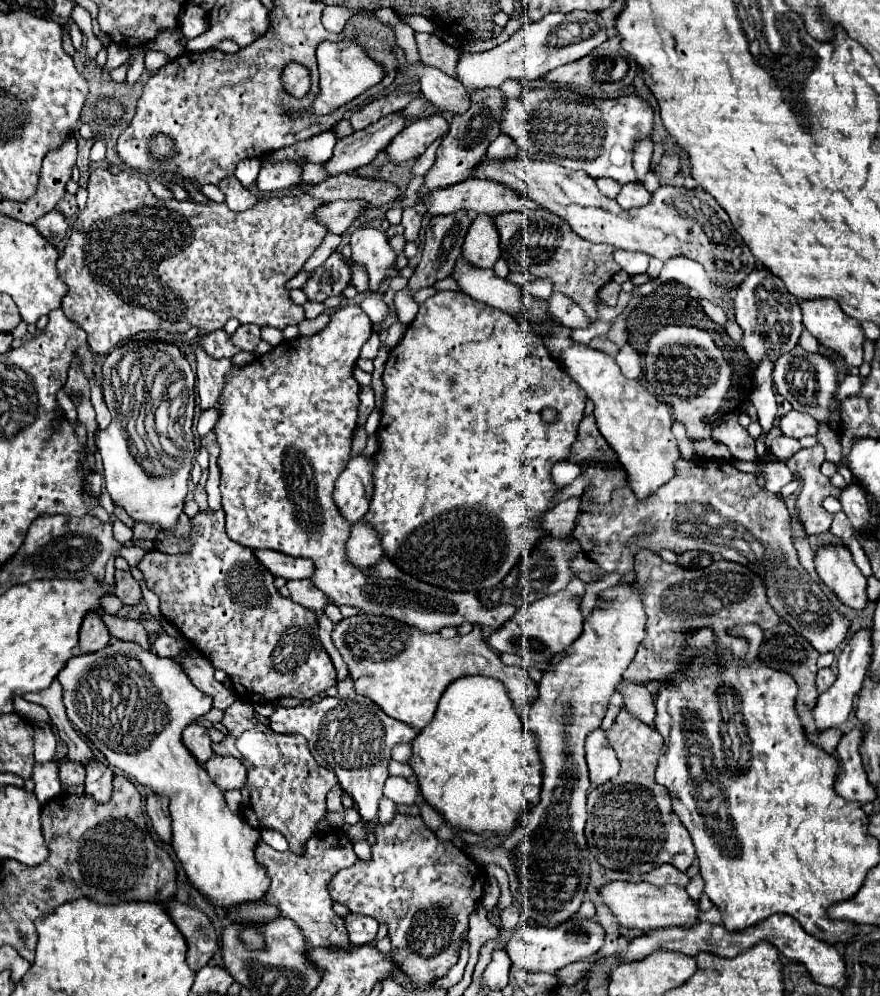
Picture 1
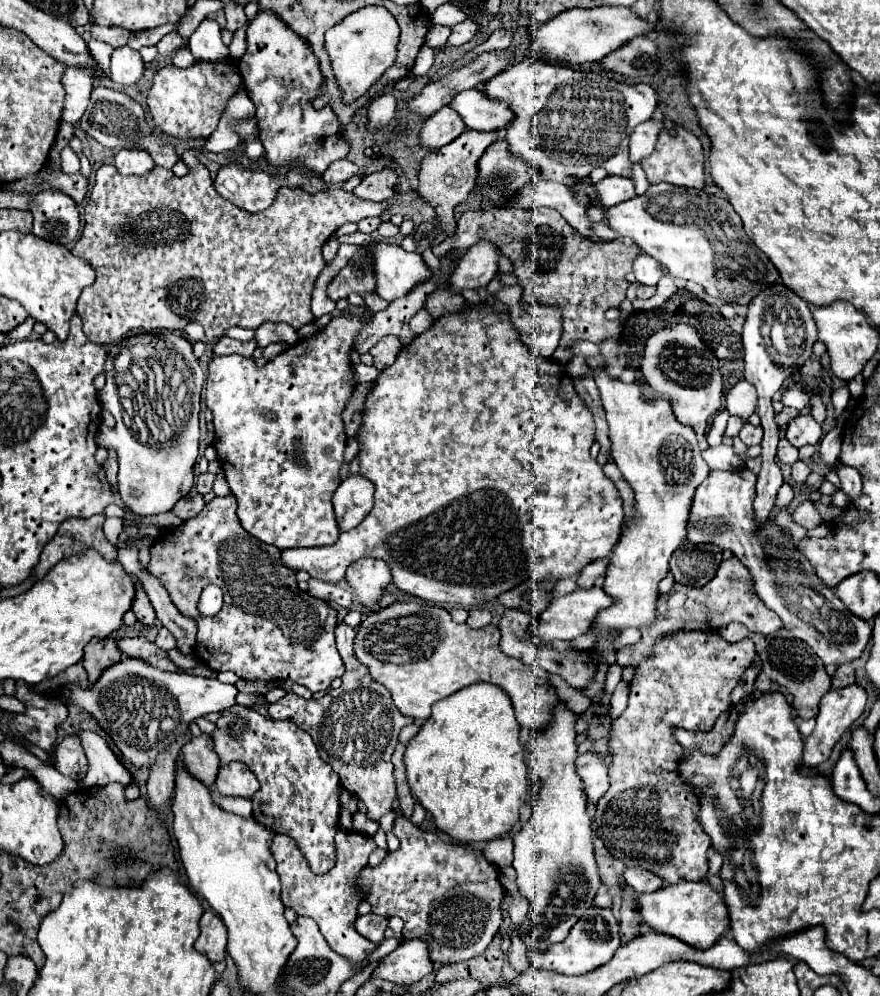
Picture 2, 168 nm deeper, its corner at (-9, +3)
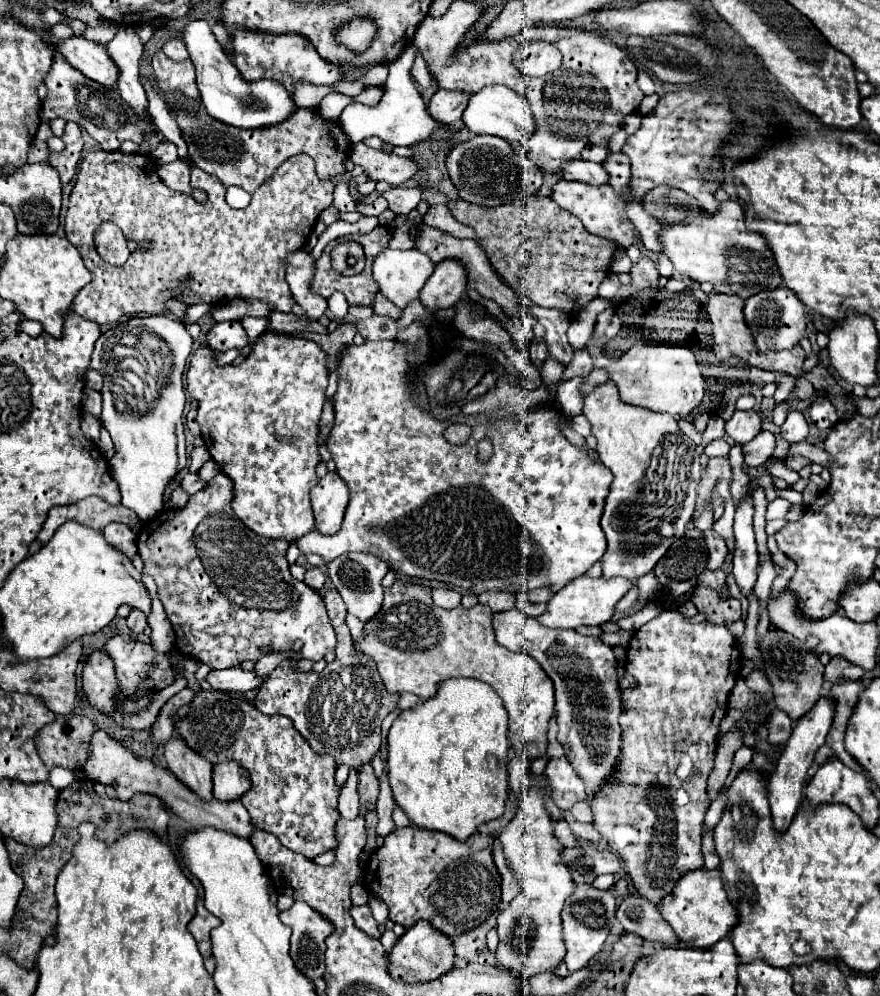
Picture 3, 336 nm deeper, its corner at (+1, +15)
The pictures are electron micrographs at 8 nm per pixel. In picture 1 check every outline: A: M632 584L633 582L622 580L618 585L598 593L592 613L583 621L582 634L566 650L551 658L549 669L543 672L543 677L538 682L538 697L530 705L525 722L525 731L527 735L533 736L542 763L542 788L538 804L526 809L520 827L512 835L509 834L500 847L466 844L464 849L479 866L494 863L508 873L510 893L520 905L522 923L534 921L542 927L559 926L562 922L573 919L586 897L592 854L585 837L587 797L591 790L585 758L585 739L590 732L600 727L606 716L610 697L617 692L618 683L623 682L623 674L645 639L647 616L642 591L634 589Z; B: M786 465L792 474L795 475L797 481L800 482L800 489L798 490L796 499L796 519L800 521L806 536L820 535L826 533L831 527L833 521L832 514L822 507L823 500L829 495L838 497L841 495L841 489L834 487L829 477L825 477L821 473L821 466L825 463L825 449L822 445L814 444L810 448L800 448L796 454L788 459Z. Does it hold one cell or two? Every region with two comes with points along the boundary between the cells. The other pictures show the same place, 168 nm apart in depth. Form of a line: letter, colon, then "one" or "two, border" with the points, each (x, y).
A: one
B: one

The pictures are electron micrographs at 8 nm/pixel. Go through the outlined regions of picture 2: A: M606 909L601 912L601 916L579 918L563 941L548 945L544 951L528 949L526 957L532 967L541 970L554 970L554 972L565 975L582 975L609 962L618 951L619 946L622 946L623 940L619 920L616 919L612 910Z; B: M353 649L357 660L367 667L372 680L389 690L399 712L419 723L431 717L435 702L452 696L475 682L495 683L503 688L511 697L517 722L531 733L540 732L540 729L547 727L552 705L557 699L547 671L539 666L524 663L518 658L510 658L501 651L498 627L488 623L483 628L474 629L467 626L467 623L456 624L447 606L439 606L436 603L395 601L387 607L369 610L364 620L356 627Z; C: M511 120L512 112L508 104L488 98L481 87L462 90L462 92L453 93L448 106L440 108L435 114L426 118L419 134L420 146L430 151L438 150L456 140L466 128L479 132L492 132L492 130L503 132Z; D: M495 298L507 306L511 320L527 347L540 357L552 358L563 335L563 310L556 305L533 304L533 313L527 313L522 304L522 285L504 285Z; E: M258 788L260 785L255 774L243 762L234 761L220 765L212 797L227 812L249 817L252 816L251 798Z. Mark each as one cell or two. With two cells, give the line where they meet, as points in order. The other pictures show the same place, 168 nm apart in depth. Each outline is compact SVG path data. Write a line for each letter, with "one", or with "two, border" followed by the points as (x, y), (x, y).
A: one
B: one
C: two, border (448, 104), (462, 119), (466, 127)
D: one
E: two, border (213, 790), (215, 789), (224, 795), (236, 795), (250, 799)

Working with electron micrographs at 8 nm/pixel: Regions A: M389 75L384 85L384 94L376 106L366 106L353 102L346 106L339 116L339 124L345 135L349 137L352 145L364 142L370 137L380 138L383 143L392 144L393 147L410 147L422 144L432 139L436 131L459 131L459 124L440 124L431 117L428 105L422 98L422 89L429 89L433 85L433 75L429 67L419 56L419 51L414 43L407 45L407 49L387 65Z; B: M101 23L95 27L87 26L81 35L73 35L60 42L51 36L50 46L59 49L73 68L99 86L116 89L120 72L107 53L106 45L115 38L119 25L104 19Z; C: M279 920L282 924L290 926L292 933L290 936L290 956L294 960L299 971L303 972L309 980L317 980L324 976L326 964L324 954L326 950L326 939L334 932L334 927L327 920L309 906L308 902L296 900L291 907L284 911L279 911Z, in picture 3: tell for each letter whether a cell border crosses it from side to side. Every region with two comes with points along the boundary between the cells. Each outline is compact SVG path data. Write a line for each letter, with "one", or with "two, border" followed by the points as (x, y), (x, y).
A: two, border (418, 56), (412, 63), (410, 75), (421, 89)
B: two, border (79, 36), (92, 41), (105, 46)
C: one

